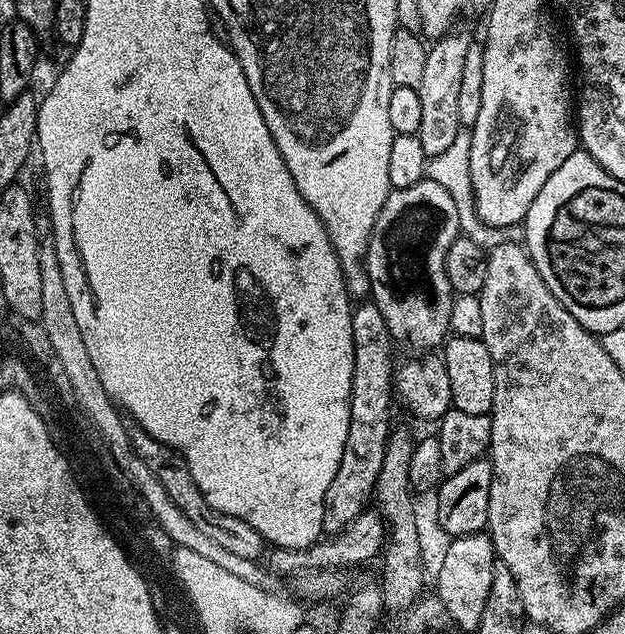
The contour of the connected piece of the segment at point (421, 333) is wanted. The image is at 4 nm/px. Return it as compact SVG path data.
M427 176L411 188L390 189L387 200L375 220L373 235L365 249L363 265L369 275L369 294L371 301L383 312L387 320L389 335L396 343L409 341L418 346L418 351L433 352L446 341L450 333L451 304L454 300L453 289L447 280L447 248L461 234L459 214L455 202L441 184L435 184Z

